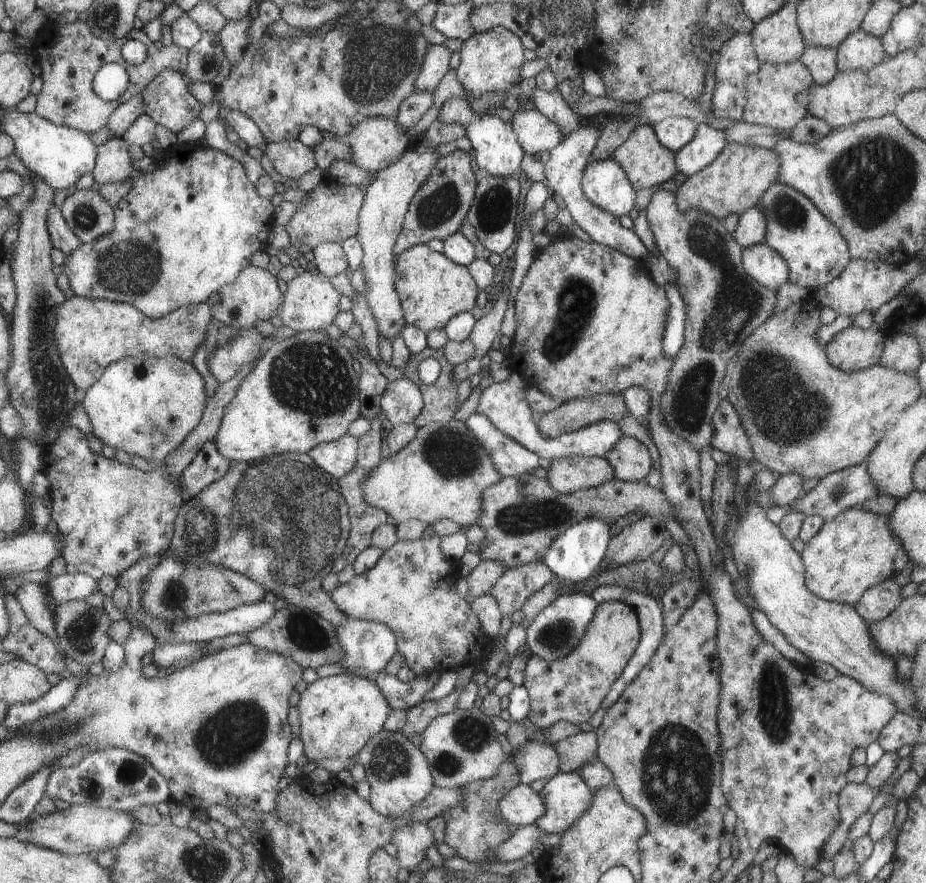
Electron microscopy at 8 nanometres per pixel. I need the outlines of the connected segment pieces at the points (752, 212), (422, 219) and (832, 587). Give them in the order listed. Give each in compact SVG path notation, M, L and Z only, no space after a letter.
M758 204L751 206L739 215L733 237L746 248L765 242L767 231L767 218Z
M457 149L440 157L428 180L409 202L409 210L405 214L404 226L397 238L394 254L398 256L403 250L414 245L424 245L434 238L446 240L459 231L468 208L472 208L474 188L476 178L472 172L472 160L466 151Z
M852 507L825 521L801 553L805 563L805 583L826 601L853 605L879 582L894 578L909 562L909 553L893 533L890 516Z

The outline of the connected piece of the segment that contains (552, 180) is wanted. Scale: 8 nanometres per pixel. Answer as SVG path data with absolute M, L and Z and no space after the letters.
M591 121L578 125L568 136L564 138L560 145L551 150L550 157L546 162L546 181L556 194L560 194L564 199L565 208L569 210L574 222L590 235L595 243L615 248L626 253L635 259L648 260L650 254L642 240L636 235L633 229L622 226L619 217L611 212L596 206L585 195L581 185L581 178L586 165L589 163L591 152L596 148L598 139L601 137L601 127Z

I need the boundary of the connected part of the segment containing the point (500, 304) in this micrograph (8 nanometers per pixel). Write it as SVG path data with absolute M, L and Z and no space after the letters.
M502 286L492 310L475 322L469 334L469 339L475 346L475 356L478 358L483 357L492 349L492 342L500 335L500 325L508 304L508 291L509 286L504 289Z

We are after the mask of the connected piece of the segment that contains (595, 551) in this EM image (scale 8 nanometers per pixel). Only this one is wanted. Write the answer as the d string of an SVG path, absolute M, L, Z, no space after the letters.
M595 515L568 527L568 530L551 541L542 562L547 563L563 580L567 579L576 583L594 578L594 575L598 574L599 567L603 566L603 558L611 540L610 526L612 524L604 516Z

